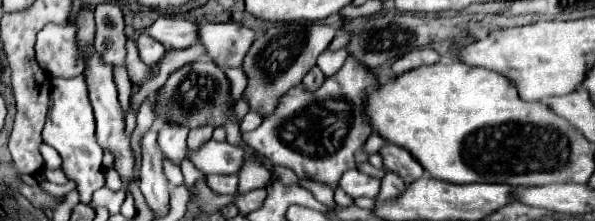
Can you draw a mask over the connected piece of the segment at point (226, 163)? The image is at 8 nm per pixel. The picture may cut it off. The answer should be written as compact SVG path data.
M209 140L199 150L187 150L185 160L193 162L205 176L209 174L237 174L243 164L243 148L229 142Z

